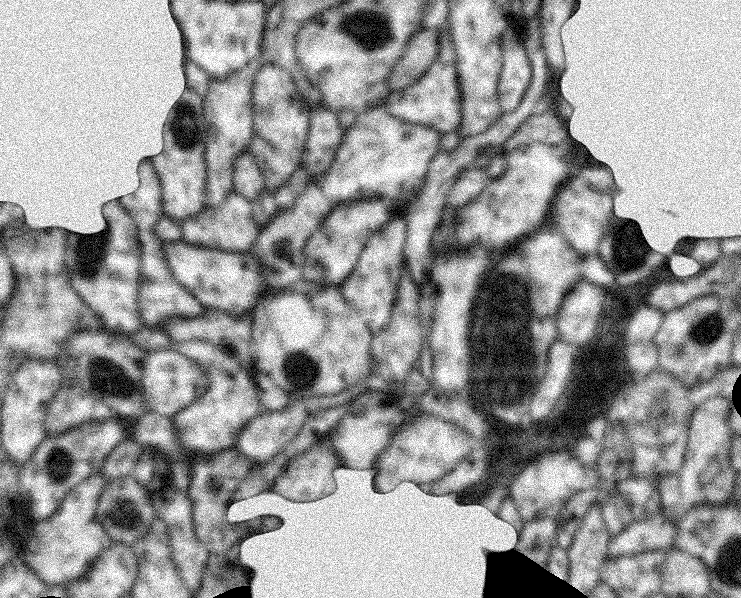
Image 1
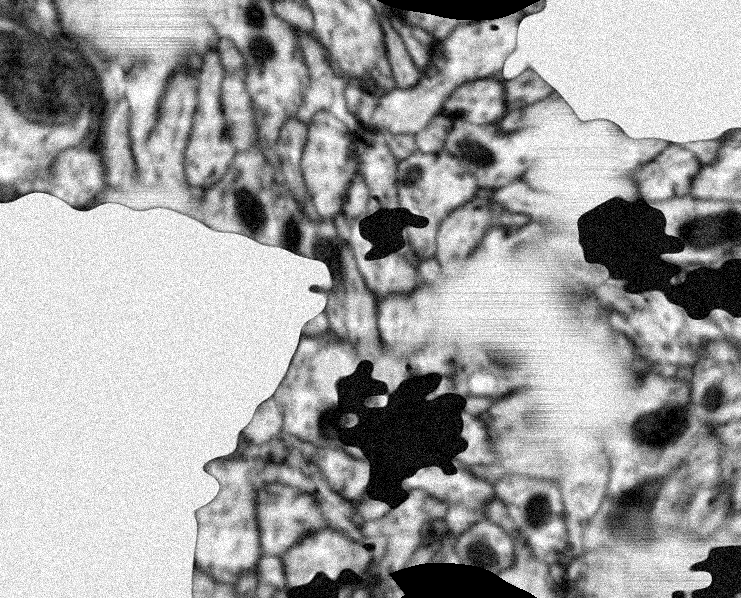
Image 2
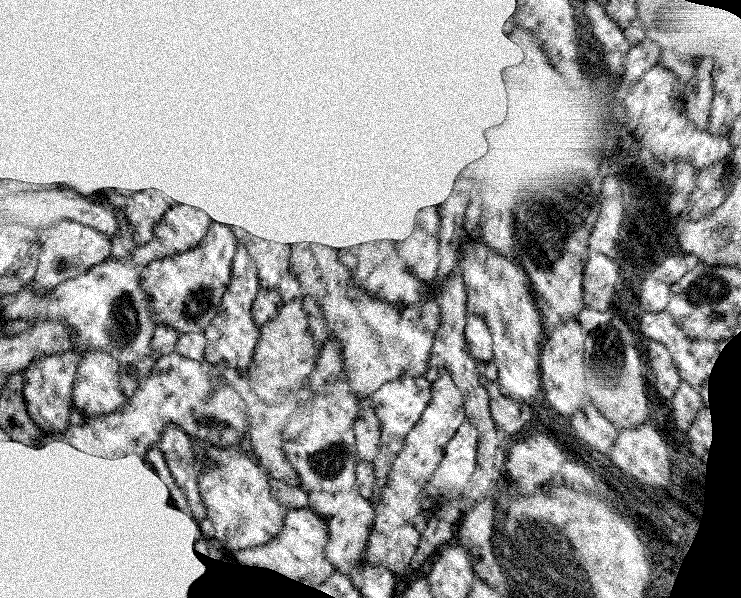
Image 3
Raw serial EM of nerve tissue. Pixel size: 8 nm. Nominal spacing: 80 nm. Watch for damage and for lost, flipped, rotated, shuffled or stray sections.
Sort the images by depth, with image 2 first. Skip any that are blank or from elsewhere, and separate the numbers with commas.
2, 3, 1

